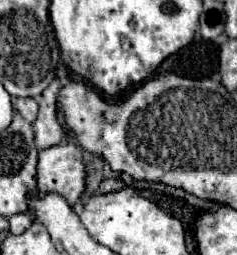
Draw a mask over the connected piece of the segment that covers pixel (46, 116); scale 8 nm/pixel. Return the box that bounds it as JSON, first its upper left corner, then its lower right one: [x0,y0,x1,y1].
[33,76,63,150]

